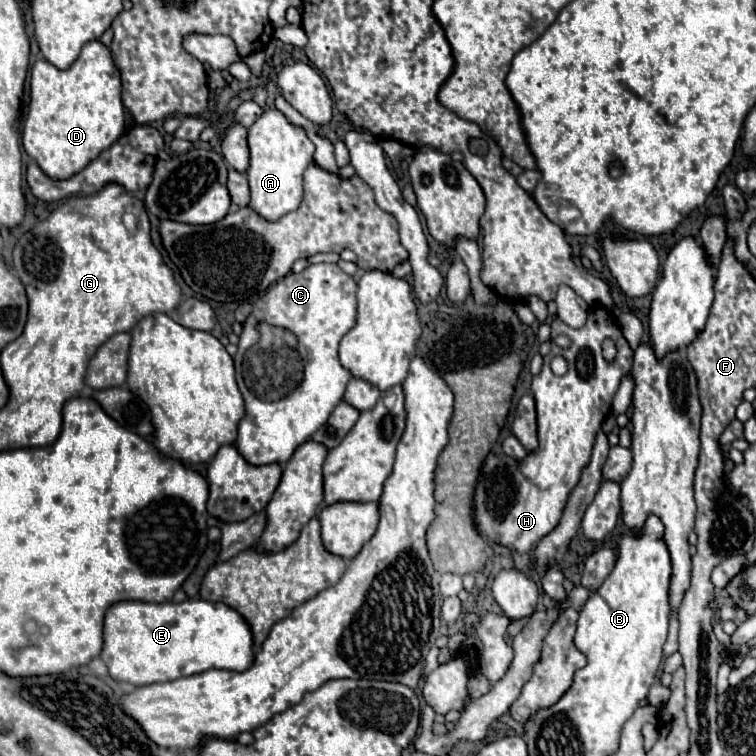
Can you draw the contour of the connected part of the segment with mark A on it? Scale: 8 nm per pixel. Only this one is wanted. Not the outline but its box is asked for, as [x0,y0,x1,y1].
[246,108,314,220]

